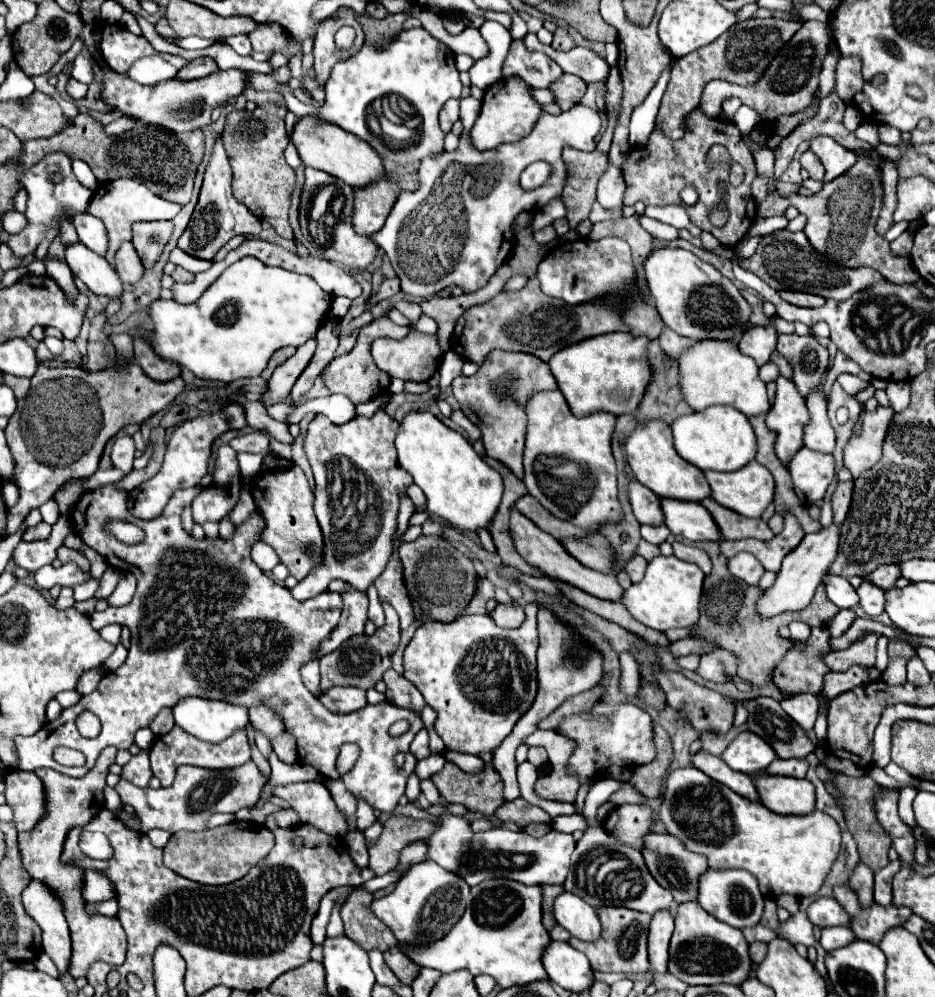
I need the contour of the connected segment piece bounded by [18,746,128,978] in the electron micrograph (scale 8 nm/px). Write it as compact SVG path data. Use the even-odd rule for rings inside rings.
M108 746L100 752L94 768L84 774L82 778L70 778L64 774L58 774L48 768L34 770L34 774L42 780L44 792L46 792L46 814L42 820L30 830L30 832L20 832L18 834L18 850L22 858L22 868L32 876L32 880L38 880L46 884L62 902L64 916L70 926L72 934L72 958L68 972L72 978L86 976L86 968L92 962L106 962L112 966L120 966L126 960L126 932L116 916L102 916L102 914L88 914L86 912L86 900L82 898L82 886L84 886L84 870L62 864L62 846L68 836L68 832L76 826L88 824L98 812L104 802L102 788L106 786L106 774L108 768L114 764L116 758L116 748Z

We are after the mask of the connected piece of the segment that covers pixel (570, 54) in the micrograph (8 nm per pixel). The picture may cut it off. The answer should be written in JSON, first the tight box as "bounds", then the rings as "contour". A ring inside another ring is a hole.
{"bounds":[524,34,610,84],"contour":[[[526,34],[524,44],[530,50],[538,50],[538,52],[548,54],[554,62],[560,64],[560,68],[566,74],[574,74],[574,76],[582,78],[586,84],[604,82],[610,76],[608,62],[588,46],[578,46],[574,50],[560,52],[560,50],[554,50],[552,46],[542,44],[536,34]]]}

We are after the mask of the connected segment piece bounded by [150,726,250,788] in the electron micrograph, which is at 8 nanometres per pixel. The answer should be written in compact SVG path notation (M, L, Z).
M174 726L168 734L158 736L150 748L152 772L160 780L162 788L170 786L174 782L174 774L176 774L178 766L190 764L190 766L200 766L200 768L210 768L210 770L224 770L224 768L242 766L246 760L250 760L250 746L248 746L248 736L246 736L244 728L236 730L230 738L222 740L220 744L210 744L210 742L198 740L192 734L184 732L180 726Z

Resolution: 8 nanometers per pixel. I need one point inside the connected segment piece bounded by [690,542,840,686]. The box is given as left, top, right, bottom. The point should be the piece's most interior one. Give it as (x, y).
(727, 618)

